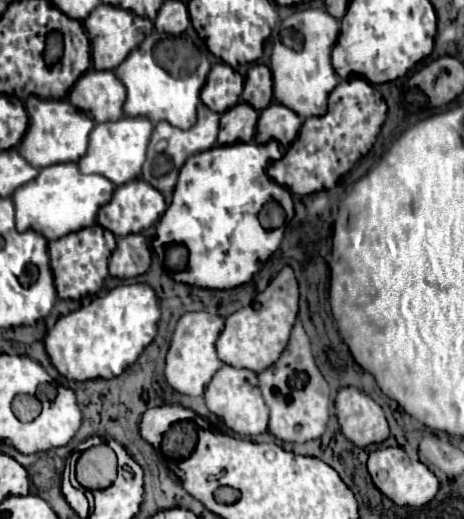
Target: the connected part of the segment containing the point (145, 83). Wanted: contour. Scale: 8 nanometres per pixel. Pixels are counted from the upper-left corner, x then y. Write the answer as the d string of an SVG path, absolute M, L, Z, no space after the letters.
M158 33L146 37L146 41L142 41L142 45L134 49L126 57L126 61L122 61L122 65L114 69L114 75L126 85L128 91L124 103L124 115L128 117L142 115L148 117L152 123L168 121L172 125L178 125L180 129L190 129L190 125L194 125L196 107L200 103L200 89L210 71L210 61L202 57L202 61L198 61L198 69L194 69L190 77L170 77L170 73L166 73L166 69L162 69L158 61L154 61L154 45L158 39L160 39Z

